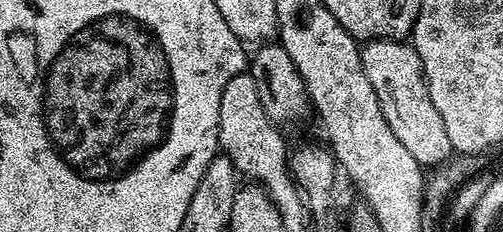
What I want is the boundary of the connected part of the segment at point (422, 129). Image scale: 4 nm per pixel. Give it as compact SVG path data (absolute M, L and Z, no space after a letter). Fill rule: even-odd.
M370 40L361 48L361 61L379 98L379 106L383 106L387 126L395 130L395 138L407 146L411 158L422 166L436 166L454 155L447 126L443 126L443 118L439 110L435 110L435 102L431 102L425 71L412 43L405 40Z

